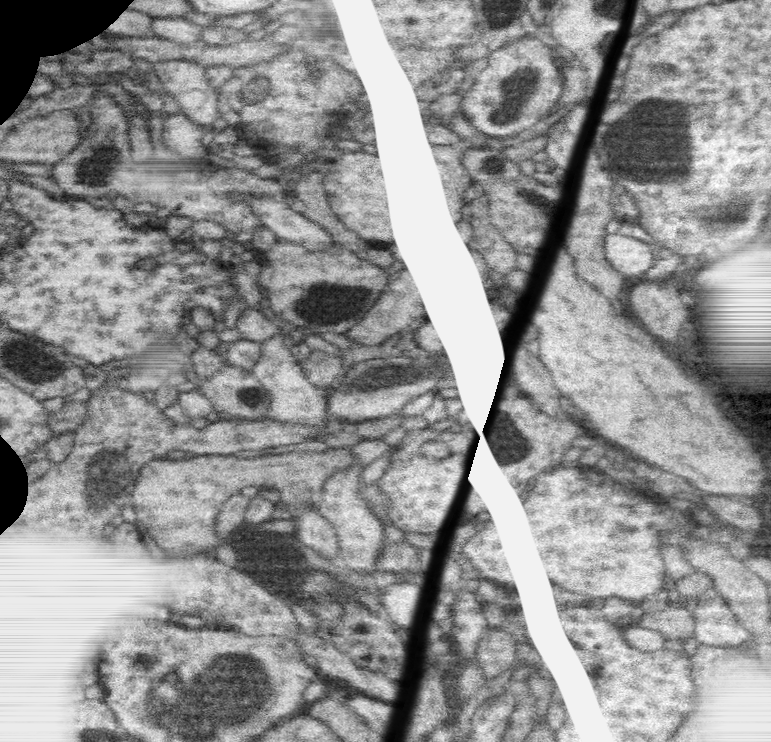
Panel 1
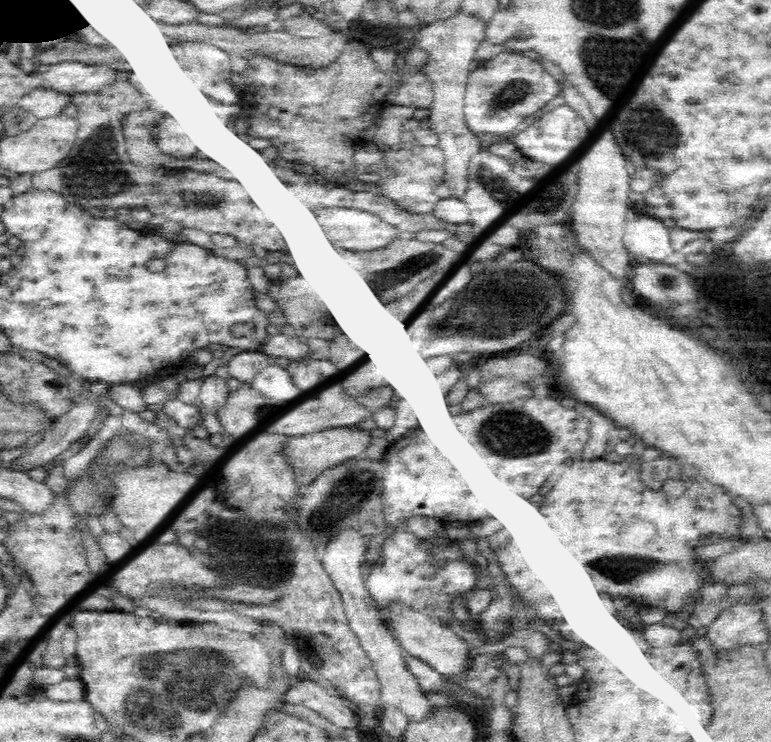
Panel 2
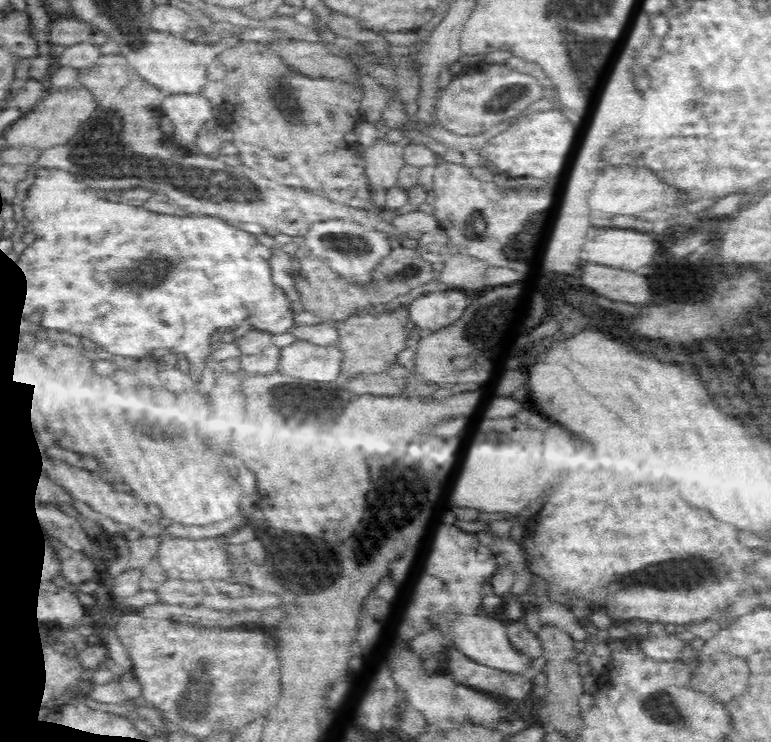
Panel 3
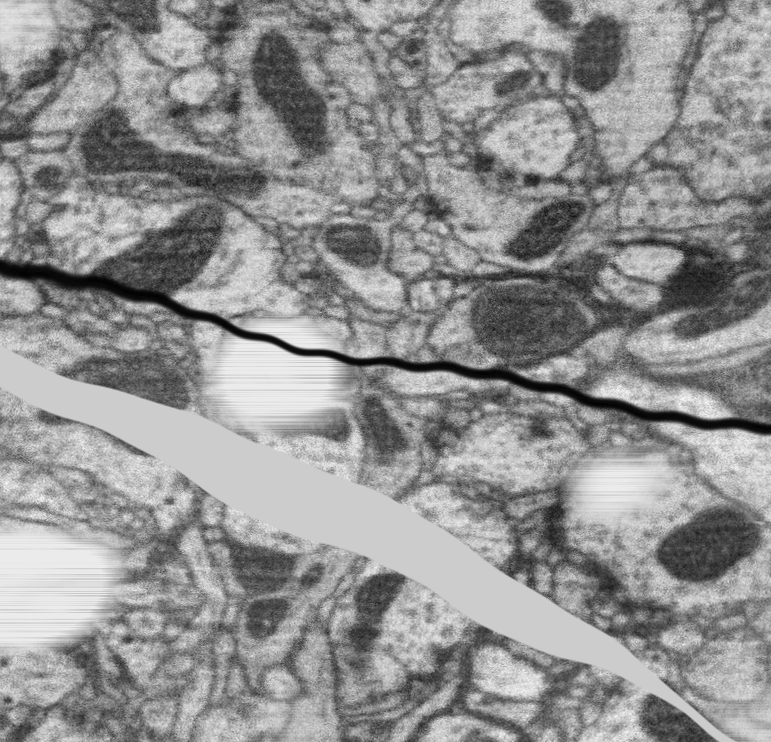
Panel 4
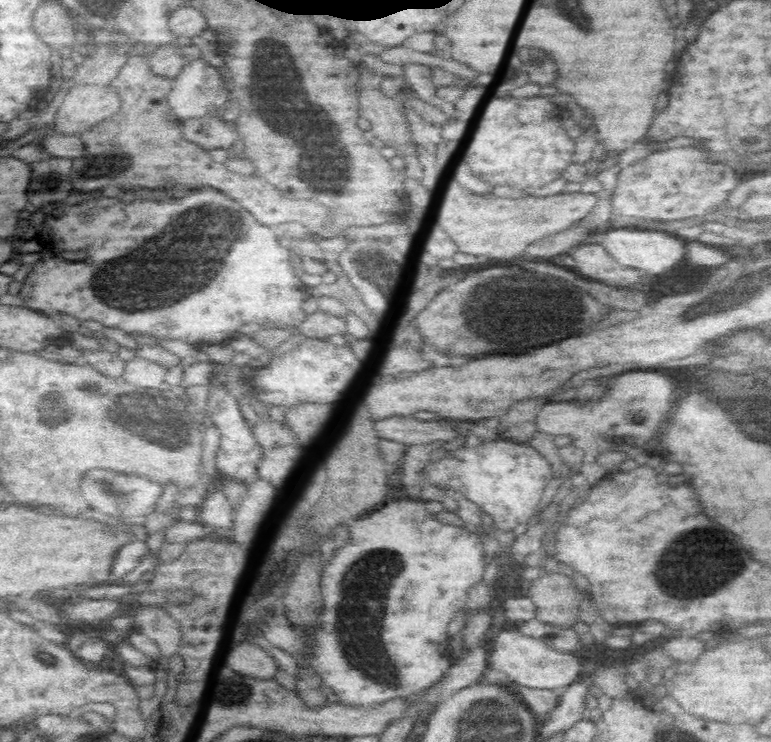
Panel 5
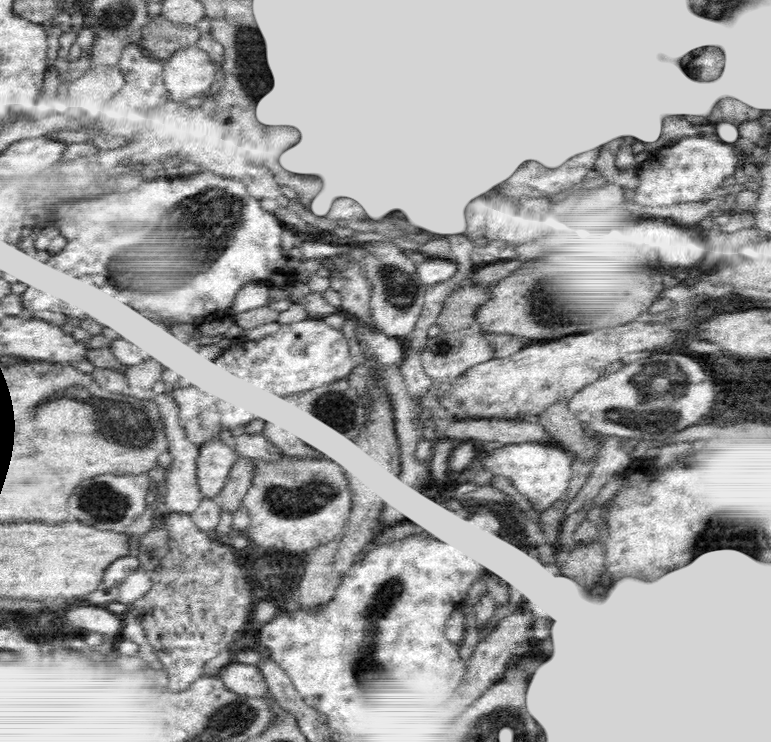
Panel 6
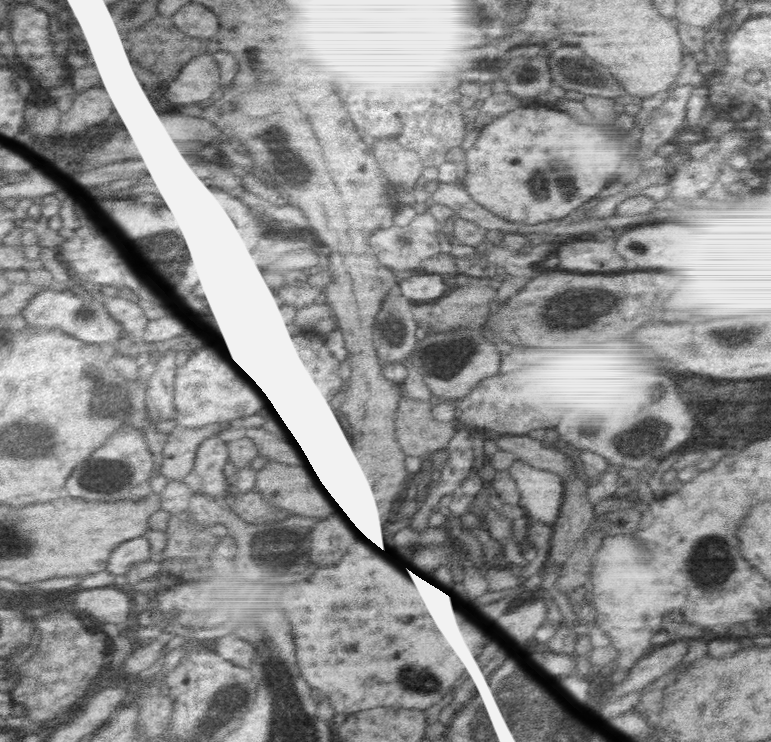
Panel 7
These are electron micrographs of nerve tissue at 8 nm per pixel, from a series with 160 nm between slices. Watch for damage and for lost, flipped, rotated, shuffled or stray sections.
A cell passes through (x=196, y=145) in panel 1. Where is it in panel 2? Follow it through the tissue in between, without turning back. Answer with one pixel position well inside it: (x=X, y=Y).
(x=179, y=139)

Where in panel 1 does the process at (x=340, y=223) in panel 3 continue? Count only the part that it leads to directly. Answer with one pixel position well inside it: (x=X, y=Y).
(x=273, y=214)

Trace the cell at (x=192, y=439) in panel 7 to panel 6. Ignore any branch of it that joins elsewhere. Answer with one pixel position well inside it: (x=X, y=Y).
(x=183, y=497)

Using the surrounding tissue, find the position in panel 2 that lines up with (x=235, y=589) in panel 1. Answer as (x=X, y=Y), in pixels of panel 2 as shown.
(x=212, y=584)

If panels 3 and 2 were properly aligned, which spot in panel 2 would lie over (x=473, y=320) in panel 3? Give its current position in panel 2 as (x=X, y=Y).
(x=476, y=283)

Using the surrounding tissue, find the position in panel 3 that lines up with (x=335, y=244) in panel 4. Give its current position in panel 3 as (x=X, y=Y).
(x=337, y=253)

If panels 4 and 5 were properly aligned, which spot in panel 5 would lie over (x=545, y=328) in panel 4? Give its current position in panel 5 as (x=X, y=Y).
(x=529, y=318)

